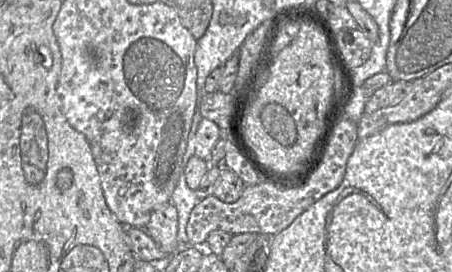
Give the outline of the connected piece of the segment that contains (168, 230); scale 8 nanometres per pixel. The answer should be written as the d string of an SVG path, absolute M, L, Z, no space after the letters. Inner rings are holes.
M172 202L164 204L163 206L158 209L155 209L151 213L150 220L147 226L145 227L145 230L154 239L159 248L168 255L173 255L176 251L178 251L184 246L190 246L182 245L178 241L178 211Z

